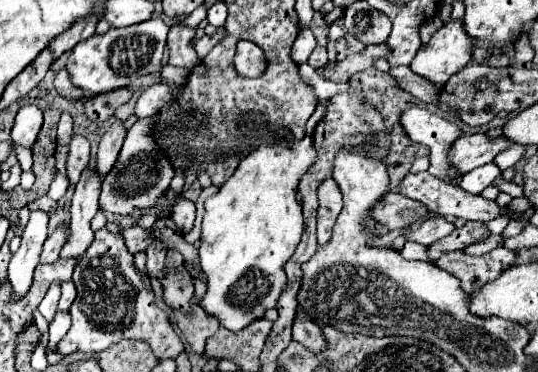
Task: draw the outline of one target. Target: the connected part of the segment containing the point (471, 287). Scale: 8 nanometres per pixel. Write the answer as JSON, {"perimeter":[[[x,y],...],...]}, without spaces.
{"perimeter":[[[497,247],[493,255],[481,255],[481,257],[469,257],[463,251],[451,251],[445,253],[437,265],[445,269],[447,273],[461,279],[461,289],[471,293],[479,289],[481,285],[497,279],[507,267],[515,261],[515,251],[509,251],[505,247]]]}

